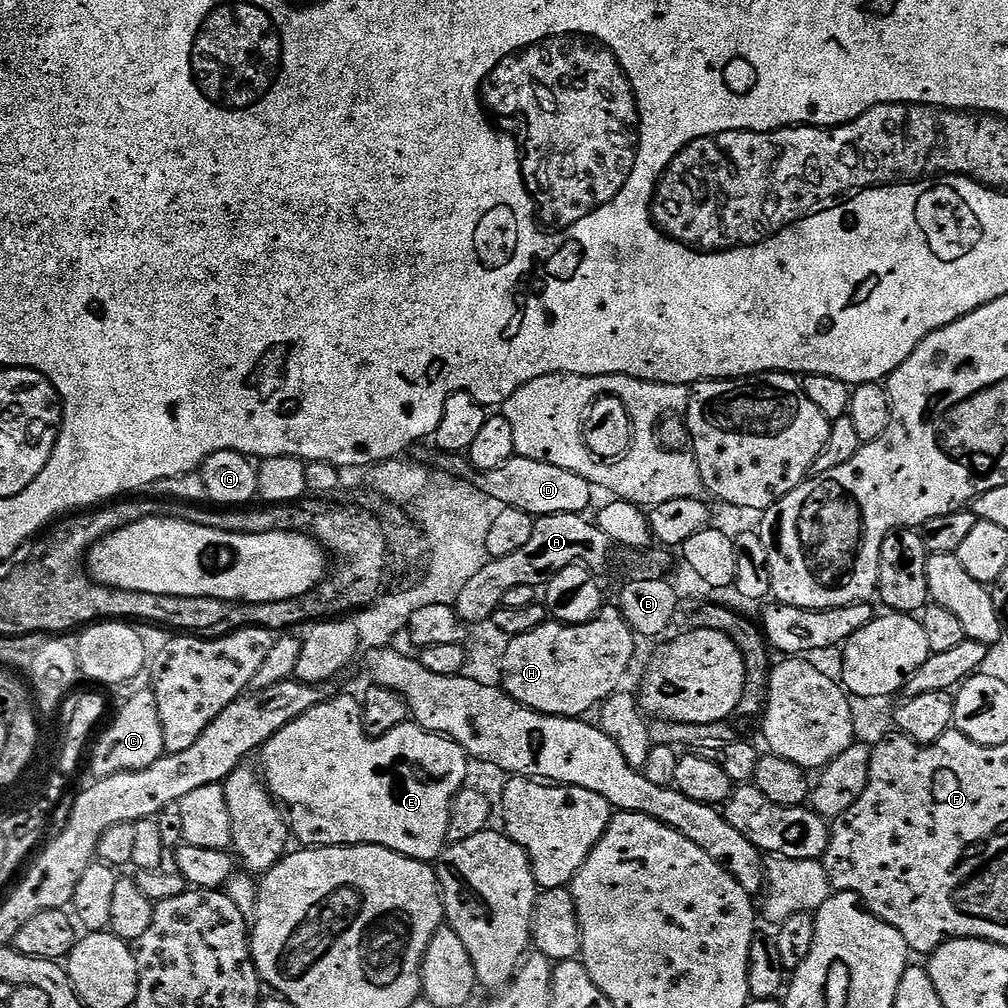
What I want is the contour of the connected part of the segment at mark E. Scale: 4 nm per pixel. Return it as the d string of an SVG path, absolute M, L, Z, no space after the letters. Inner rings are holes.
M340 694L278 730L274 738L266 741L259 756L264 763L262 779L268 791L286 809L291 835L309 848L373 844L415 860L435 862L448 844L452 799L469 783L470 757L450 737L428 732L415 722L398 726L385 736L368 736L362 722L360 700Z

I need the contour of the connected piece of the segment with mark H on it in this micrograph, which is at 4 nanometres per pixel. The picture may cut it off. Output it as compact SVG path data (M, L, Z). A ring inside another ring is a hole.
M605 607L592 620L584 624L561 624L546 622L521 636L509 639L506 658L504 659L504 693L514 698L522 706L547 716L570 716L584 718L591 708L599 709L610 696L615 696L625 683L624 675L635 652L637 635L624 621L619 607Z

